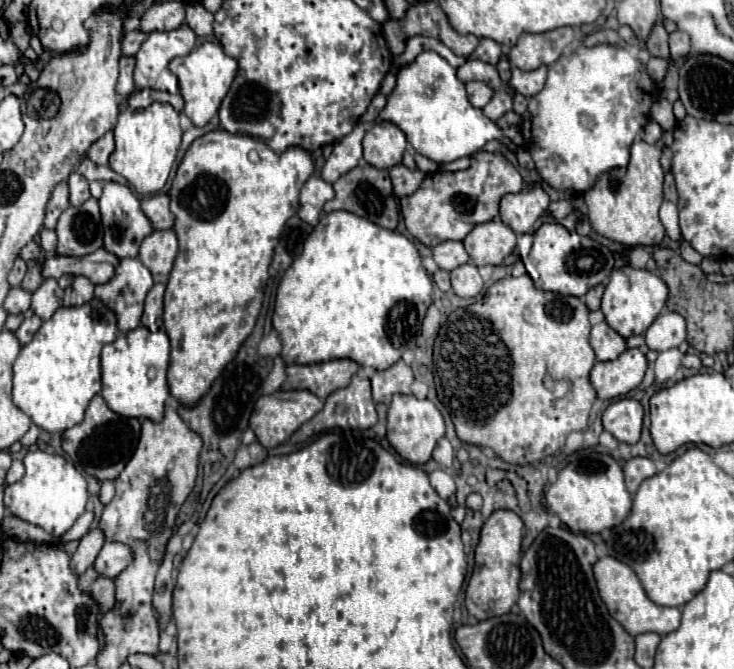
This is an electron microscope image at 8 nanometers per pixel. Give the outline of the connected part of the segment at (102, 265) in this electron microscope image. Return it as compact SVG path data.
M101 247L95 253L83 257L59 257L59 255L49 257L43 261L41 275L43 279L47 277L59 279L61 275L73 275L73 277L83 275L93 285L99 285L99 283L107 283L113 277L117 263L119 259L115 255L109 255L109 251Z

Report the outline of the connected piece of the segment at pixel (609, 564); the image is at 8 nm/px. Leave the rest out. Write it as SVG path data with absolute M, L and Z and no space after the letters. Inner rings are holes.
M603 557L595 563L593 567L593 573L595 573L595 581L597 581L597 589L599 589L599 595L603 599L603 603L607 605L607 611L613 615L613 619L617 619L623 629L629 633L629 635L639 635L639 633L659 633L659 635L667 635L669 631L675 631L679 627L679 619L681 619L681 611L677 607L661 607L661 605L655 605L643 591L635 571L613 559L613 557Z

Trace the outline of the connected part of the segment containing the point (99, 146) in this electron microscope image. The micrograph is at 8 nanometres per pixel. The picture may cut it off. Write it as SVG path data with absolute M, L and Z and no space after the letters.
M107 131L99 141L95 141L89 151L87 151L87 157L91 161L95 161L97 165L107 165L109 163L109 155L113 153L115 149L115 141L113 141L113 131Z

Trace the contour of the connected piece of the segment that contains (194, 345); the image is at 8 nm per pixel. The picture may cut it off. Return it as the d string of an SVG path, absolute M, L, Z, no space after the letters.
M215 129L195 139L179 163L169 191L179 253L167 281L163 329L171 341L169 391L181 405L195 407L237 355L241 343L251 335L261 309L275 245L287 219L297 213L299 191L311 175L313 159L305 149L291 147L277 155L261 139L231 135L225 129Z

